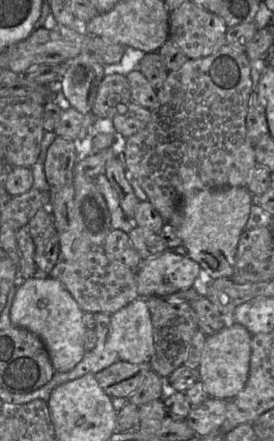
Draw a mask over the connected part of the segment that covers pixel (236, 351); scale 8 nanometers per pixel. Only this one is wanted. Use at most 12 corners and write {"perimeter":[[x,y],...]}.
{"perimeter":[[229,322],[207,336],[199,366],[210,398],[248,381],[252,335]]}

